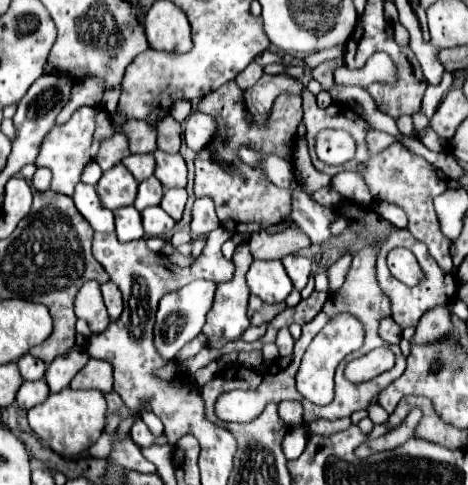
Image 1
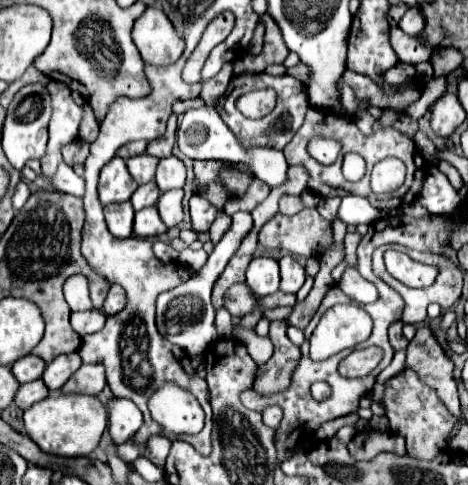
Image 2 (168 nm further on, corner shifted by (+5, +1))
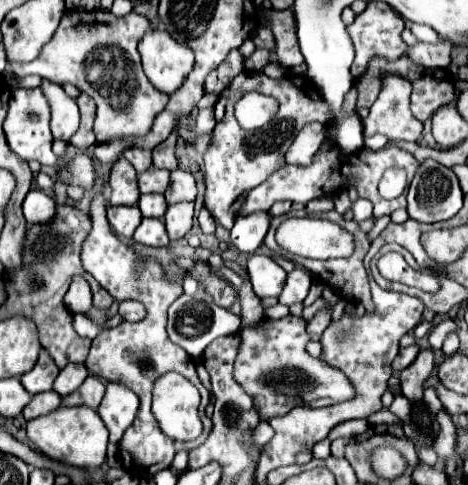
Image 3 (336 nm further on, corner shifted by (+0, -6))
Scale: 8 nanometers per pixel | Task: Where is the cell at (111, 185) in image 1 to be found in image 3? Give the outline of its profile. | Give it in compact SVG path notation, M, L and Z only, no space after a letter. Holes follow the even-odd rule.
M123 156L111 168L109 188L111 188L109 204L113 204L113 206L121 206L121 204L123 206L135 206L139 200L137 172Z

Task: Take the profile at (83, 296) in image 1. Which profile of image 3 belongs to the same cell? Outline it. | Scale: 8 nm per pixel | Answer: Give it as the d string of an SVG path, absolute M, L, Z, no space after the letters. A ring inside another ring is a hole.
M73 276L71 286L63 300L71 312L81 312L81 314L87 312L93 306L91 304L91 288L89 288L87 280L83 276Z

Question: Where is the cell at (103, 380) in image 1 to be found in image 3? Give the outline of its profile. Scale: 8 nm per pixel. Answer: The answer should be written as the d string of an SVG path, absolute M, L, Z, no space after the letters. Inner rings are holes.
M89 376L81 384L81 388L77 392L73 392L73 394L63 398L63 404L65 406L79 406L79 404L83 404L83 406L89 406L89 408L97 408L101 404L103 396L105 396L103 380L99 380L95 376Z

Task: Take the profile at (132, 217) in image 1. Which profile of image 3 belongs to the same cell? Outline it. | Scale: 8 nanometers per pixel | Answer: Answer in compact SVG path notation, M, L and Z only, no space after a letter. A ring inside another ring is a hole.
M109 206L107 218L117 236L131 238L143 216L137 206Z

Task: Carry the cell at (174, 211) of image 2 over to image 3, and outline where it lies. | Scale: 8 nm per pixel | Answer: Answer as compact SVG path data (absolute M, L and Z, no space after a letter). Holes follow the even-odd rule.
M179 202L169 206L163 220L167 226L169 240L183 238L193 226L193 202Z

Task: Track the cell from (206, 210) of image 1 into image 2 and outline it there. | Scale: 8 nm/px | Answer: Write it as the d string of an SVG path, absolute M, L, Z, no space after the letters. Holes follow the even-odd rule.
M192 195L190 197L190 217L192 217L192 229L196 233L206 233L212 221L216 219L216 207L208 199L200 195Z

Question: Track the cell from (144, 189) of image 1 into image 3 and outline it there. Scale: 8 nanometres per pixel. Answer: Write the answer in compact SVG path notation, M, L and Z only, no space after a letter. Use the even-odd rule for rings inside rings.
M143 194L139 198L139 210L147 218L163 218L167 206L169 204L165 202L165 196L163 194Z

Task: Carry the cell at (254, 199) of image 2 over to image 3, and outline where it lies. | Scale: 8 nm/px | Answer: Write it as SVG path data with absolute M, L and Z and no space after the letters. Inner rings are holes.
M325 140L321 150L315 154L315 160L311 166L285 166L285 168L279 168L277 172L273 172L273 176L269 176L269 180L265 180L263 184L259 184L257 188L253 188L245 200L245 204L241 206L239 214L251 214L251 212L257 212L257 210L269 210L273 206L273 202L277 200L291 200L291 202L309 202L313 198L319 198L319 196L333 196L339 188L345 188L351 184L351 176L357 176L357 190L359 190L359 196L361 198L367 198L373 202L373 208L375 208L375 218L383 216L383 214L389 214L391 210L395 208L401 208L403 202L405 202L405 194L393 202L385 202L385 200L375 200L377 196L377 184L379 184L379 178L381 174L387 170L387 168L397 168L397 166L403 166L405 172L407 172L407 180L413 180L415 176L415 170L419 166L419 162L415 160L413 154L397 148L397 146L391 146L391 148L383 148L379 152L369 152L369 150L359 150L351 156L343 156L339 152L339 148L335 146L335 142L331 140Z

